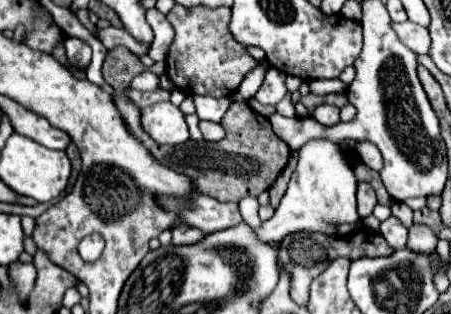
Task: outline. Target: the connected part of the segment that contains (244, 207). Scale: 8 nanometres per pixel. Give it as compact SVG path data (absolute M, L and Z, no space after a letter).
M246 198L244 202L240 202L240 212L246 224L252 226L252 230L262 226L262 220L258 218L258 200L256 198Z

